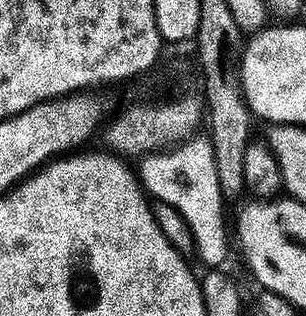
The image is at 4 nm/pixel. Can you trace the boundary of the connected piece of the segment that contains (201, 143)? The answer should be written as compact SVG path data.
M188 138L170 149L164 149L154 156L155 159L155 195L158 202L173 205L191 224L191 233L195 237L194 254L200 255L208 264L208 268L215 269L227 259L227 243L223 238L229 231L223 228L219 220L219 210L223 207L225 192L219 185L219 174L215 164L215 154L210 138Z

